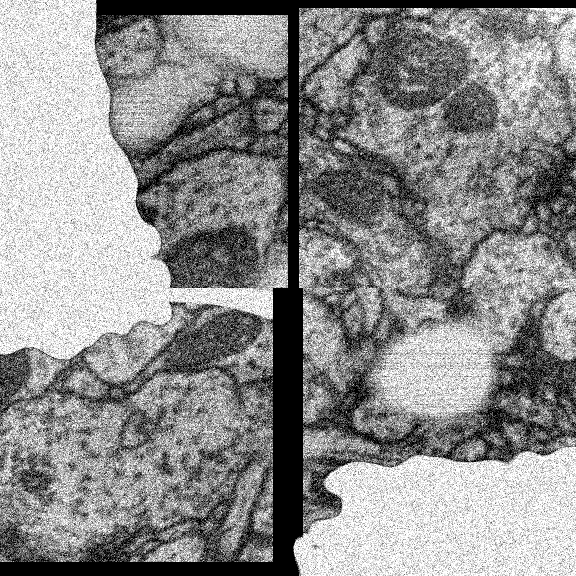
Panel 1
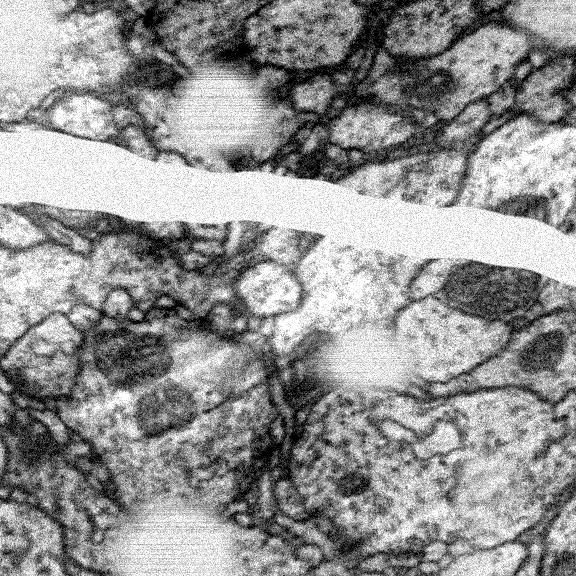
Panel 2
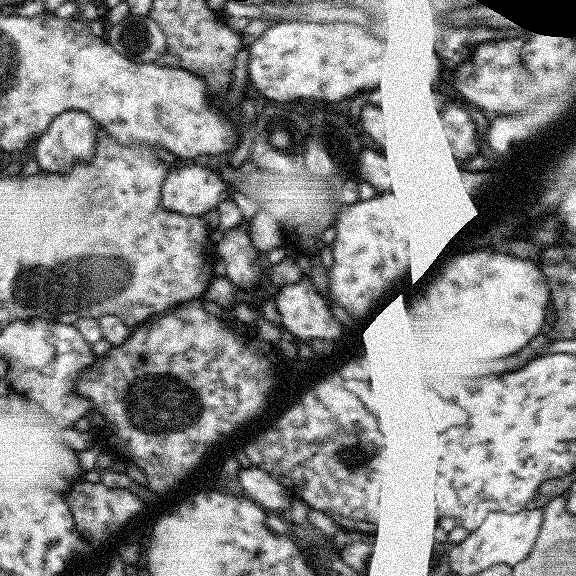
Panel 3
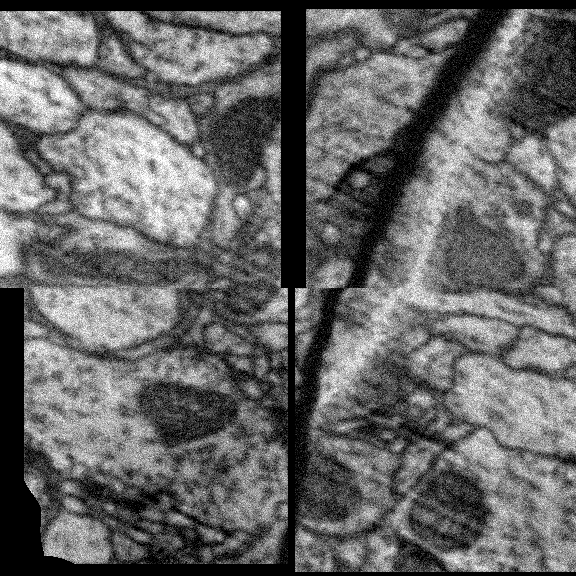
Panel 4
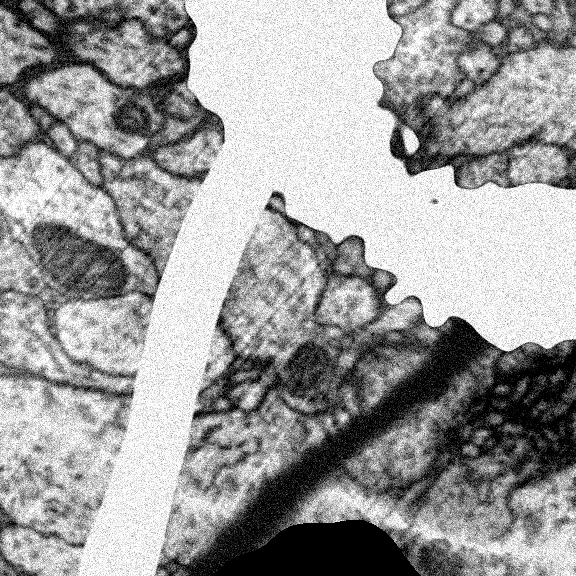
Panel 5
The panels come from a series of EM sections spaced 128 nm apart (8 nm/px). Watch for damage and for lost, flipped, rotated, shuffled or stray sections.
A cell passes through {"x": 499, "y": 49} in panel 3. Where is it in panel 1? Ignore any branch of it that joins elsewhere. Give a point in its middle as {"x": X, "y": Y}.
{"x": 133, "y": 50}

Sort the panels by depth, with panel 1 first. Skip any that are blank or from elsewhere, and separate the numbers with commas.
1, 2, 5, 3, 4

